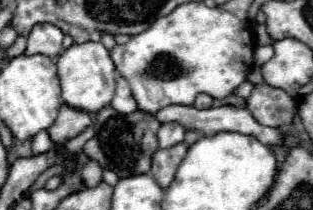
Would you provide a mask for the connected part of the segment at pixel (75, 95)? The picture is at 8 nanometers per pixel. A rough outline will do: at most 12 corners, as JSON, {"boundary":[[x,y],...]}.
{"boundary":[[101,43],[57,59],[65,105],[99,113],[115,95],[117,71]]}

